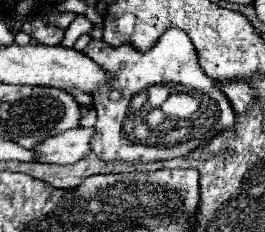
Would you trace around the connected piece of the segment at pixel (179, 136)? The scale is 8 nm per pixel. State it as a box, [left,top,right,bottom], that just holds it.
[84,28,236,162]

